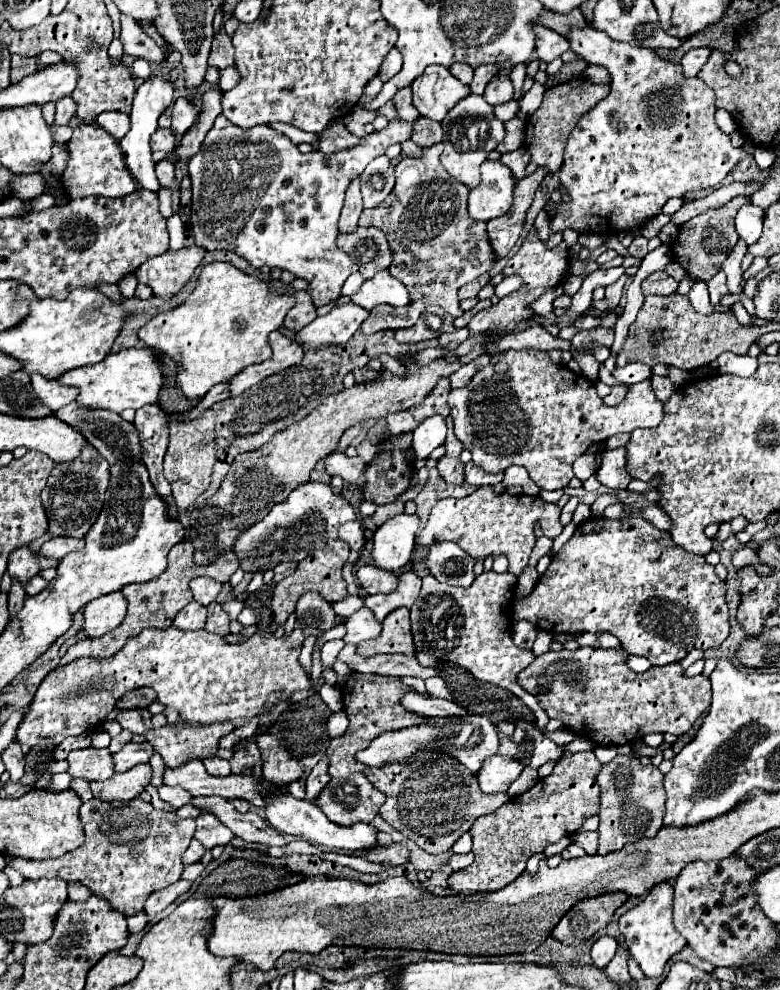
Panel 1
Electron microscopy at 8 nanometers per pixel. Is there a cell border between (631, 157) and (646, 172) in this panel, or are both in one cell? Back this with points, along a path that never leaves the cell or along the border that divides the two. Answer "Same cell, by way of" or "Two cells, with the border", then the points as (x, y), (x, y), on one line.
Same cell, by way of (639, 165)

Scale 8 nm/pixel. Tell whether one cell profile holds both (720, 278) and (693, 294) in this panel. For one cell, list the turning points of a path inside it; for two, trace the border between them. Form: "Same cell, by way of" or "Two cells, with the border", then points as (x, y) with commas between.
Two cells, with the border (706, 282), (709, 291), (709, 298), (711, 299), (711, 302), (714, 306)

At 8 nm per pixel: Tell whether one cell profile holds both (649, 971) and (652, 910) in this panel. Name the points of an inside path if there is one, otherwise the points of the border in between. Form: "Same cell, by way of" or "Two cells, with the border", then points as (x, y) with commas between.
Same cell, by way of (653, 941)

